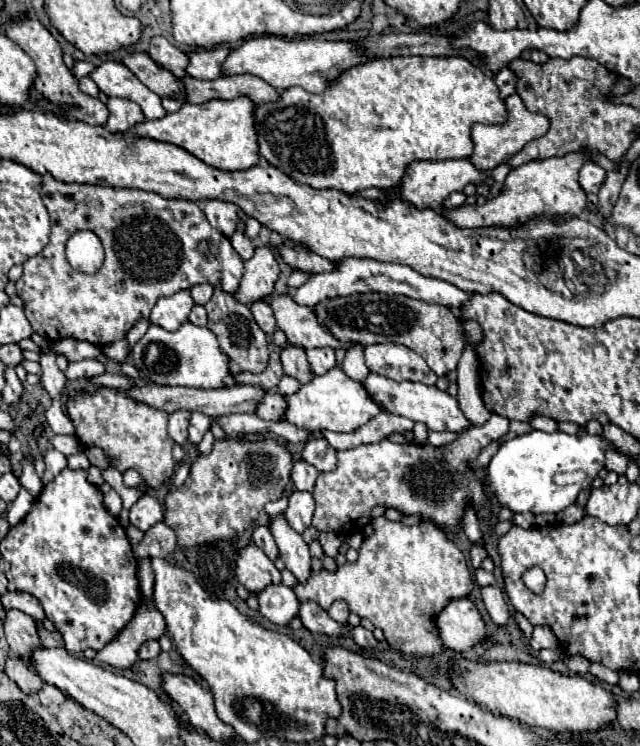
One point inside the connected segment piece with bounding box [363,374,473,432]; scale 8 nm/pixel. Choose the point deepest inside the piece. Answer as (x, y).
(438, 410)

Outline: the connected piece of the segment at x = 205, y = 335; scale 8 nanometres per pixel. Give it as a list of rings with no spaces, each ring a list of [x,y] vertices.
[[[185,322],[177,332],[163,330],[151,324],[147,334],[133,346],[133,362],[143,378],[151,378],[153,384],[161,386],[189,386],[189,388],[225,388],[233,382],[231,360],[221,350],[217,336],[205,328]]]

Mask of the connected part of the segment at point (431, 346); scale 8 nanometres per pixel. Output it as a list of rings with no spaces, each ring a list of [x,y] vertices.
[[[379,292],[353,294],[353,296],[323,300],[317,306],[313,306],[313,312],[319,324],[327,326],[327,330],[337,340],[359,346],[371,346],[383,342],[403,344],[413,352],[419,352],[437,376],[455,372],[457,362],[467,346],[467,336],[463,332],[463,326],[449,308],[441,308],[439,304],[425,304],[423,300],[413,300],[407,296],[389,296]]]

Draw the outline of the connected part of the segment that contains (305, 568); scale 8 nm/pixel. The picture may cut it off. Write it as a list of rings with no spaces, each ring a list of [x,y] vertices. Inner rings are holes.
[[[277,516],[271,520],[271,534],[279,546],[279,554],[287,566],[299,580],[299,584],[305,584],[311,576],[311,554],[307,542],[301,538],[301,534],[293,532],[289,524],[285,524],[283,516]]]

